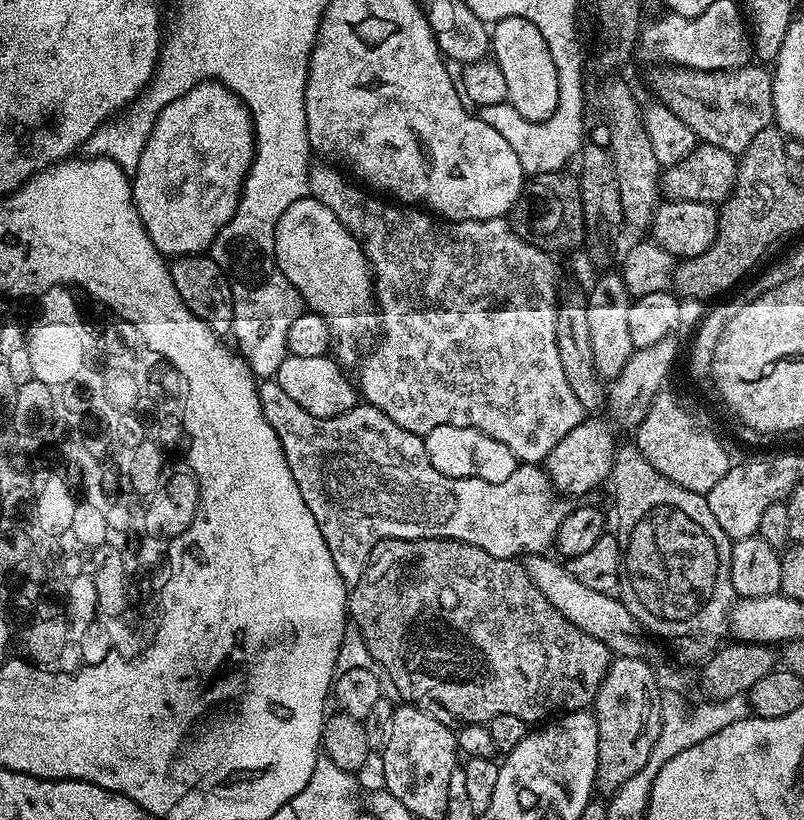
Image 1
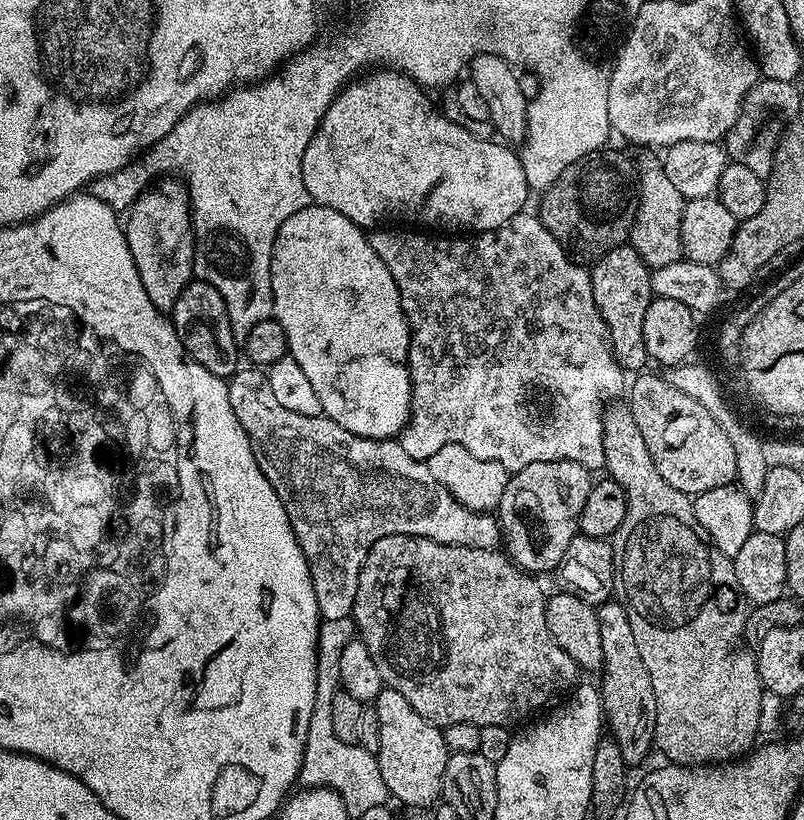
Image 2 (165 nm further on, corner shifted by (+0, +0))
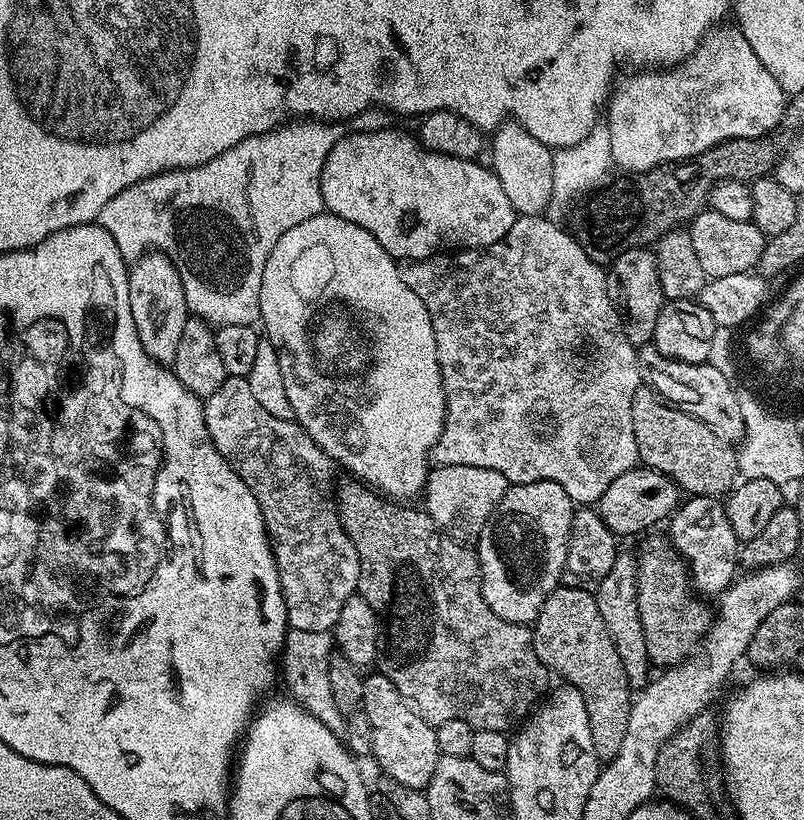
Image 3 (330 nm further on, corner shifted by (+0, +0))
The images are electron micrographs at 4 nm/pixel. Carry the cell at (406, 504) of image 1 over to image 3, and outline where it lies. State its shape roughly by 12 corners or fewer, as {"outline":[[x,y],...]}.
{"outline":[[229,376],[203,401],[258,498],[289,629],[332,632],[360,559],[334,462]]}

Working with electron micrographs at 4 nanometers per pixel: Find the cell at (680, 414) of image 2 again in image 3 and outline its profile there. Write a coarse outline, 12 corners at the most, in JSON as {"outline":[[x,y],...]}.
{"outline":[[634,394],[639,463],[689,497],[723,497],[737,449],[660,399]]}

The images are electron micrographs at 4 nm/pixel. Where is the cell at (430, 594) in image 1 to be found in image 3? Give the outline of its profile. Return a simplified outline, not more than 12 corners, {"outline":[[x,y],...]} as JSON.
{"outline":[[334,484],[382,621],[427,724],[507,733],[550,688],[532,628],[426,510]]}

